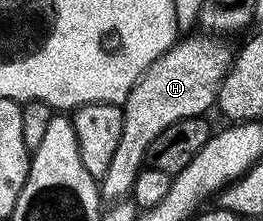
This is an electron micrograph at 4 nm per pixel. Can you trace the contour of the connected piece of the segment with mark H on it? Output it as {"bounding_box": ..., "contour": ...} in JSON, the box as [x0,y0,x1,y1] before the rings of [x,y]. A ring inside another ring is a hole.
{"bounding_box":[99,35,233,204],"contour":[[[200,35],[178,39],[172,48],[148,66],[143,76],[128,93],[127,100],[122,103],[121,107],[124,112],[122,135],[119,136],[118,147],[115,148],[110,167],[99,180],[102,201],[112,204],[126,199],[132,193],[138,172],[144,167],[149,145],[159,136],[159,133],[163,132],[163,129],[175,124],[176,120],[202,117],[209,112],[207,111],[209,108],[211,110],[216,105],[218,90],[229,70],[233,52],[232,49],[229,50],[223,43],[219,42],[218,37]]]}

